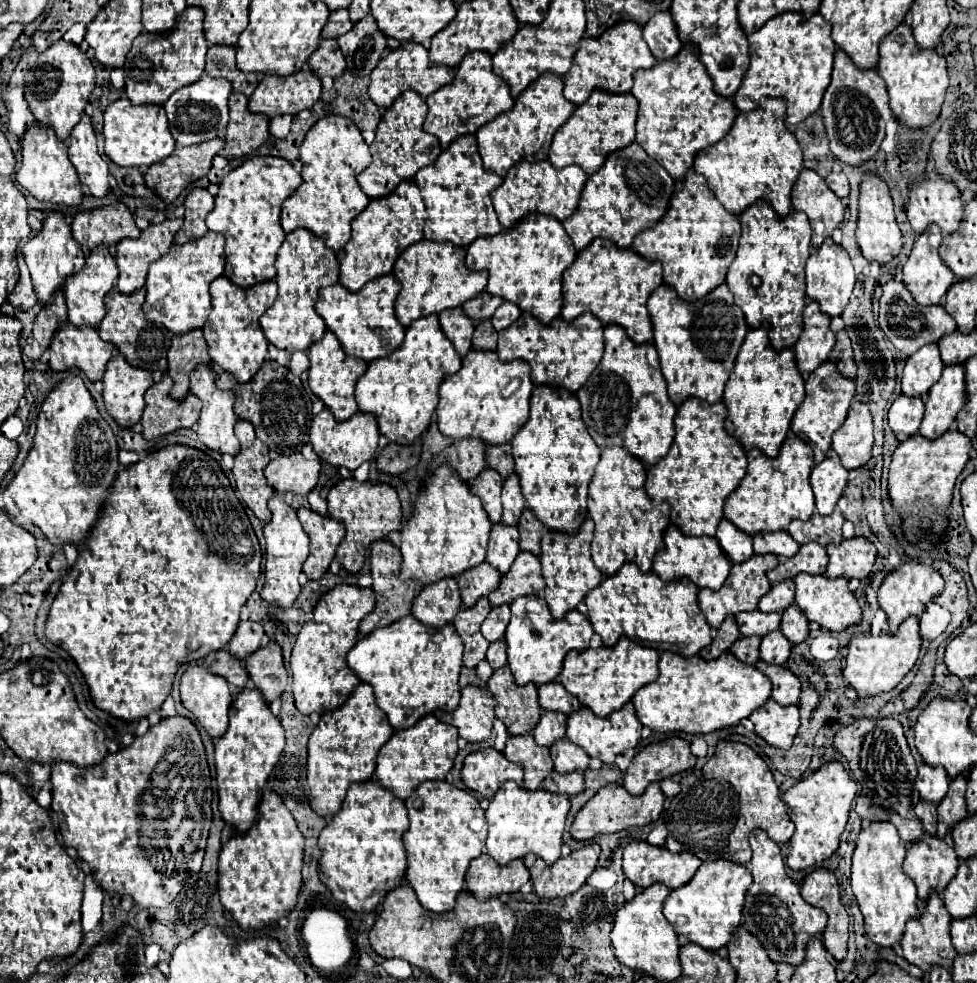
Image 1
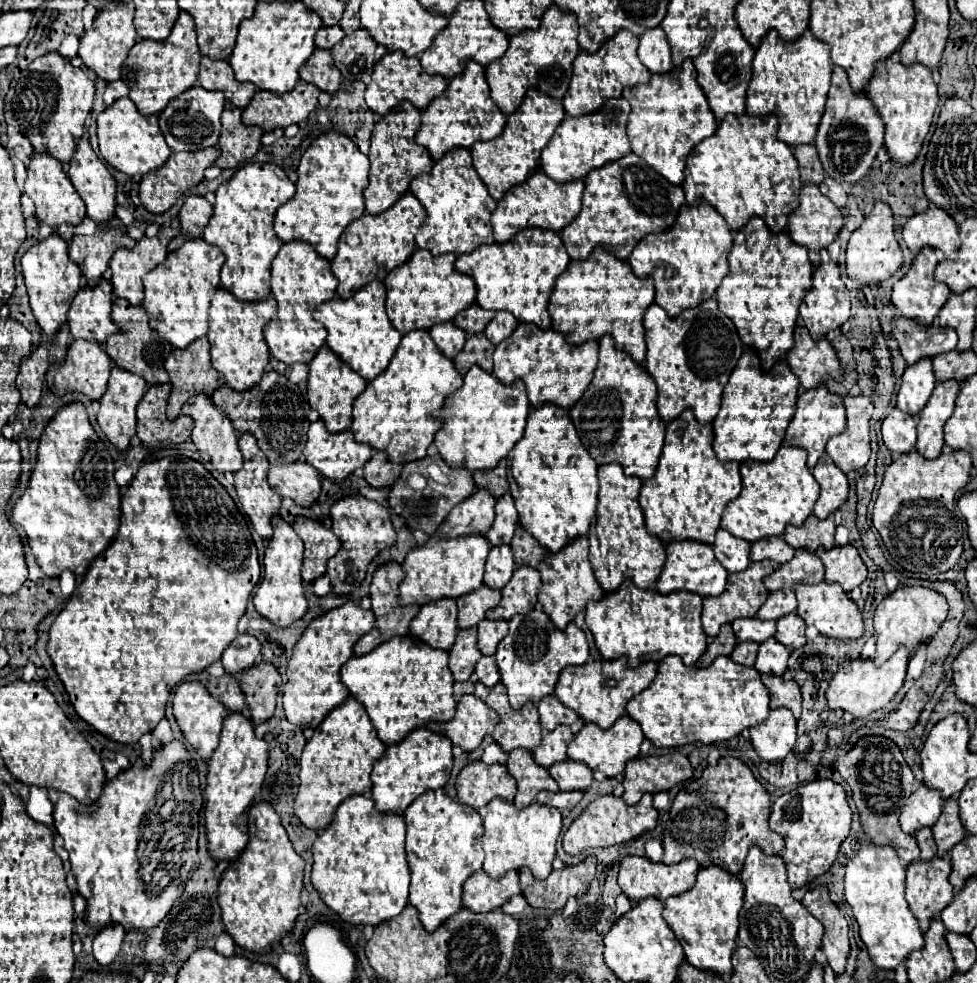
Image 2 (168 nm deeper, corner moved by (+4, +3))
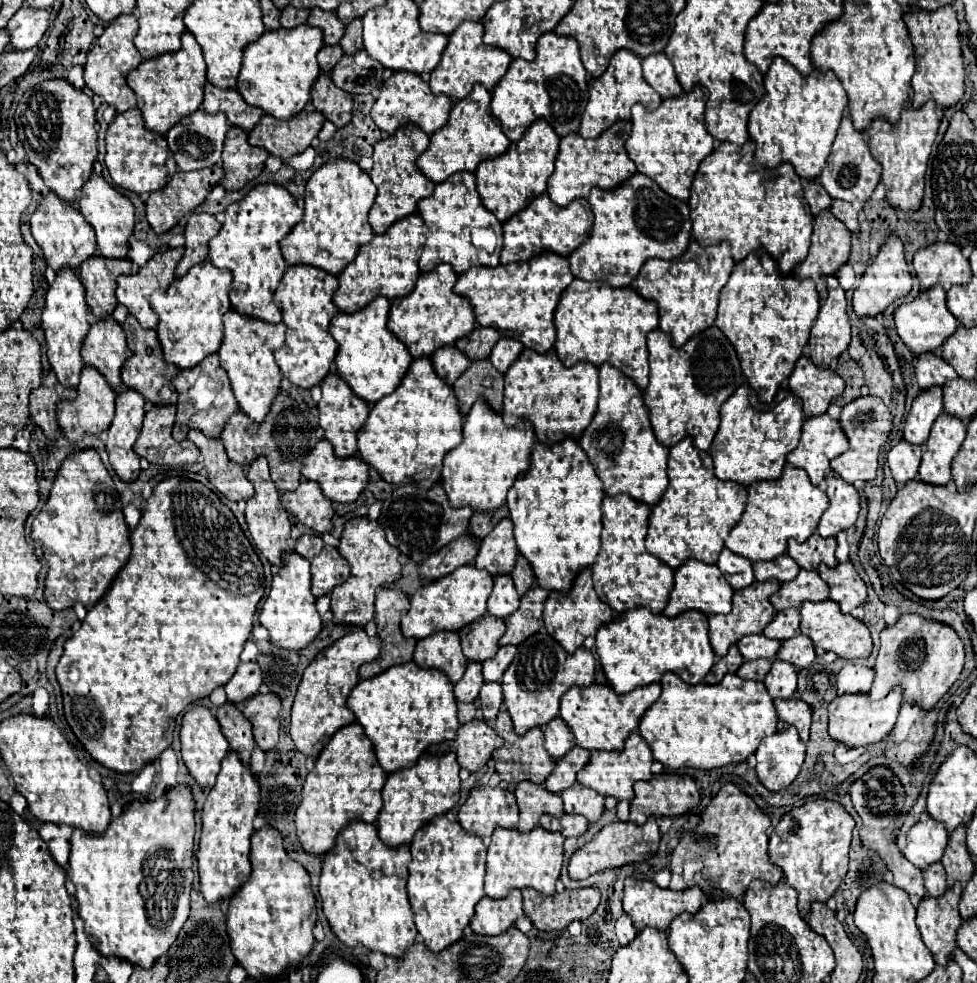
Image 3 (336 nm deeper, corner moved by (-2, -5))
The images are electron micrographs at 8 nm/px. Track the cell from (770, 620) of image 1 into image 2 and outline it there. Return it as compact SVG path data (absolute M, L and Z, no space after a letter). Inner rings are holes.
M753 617L753 619L735 619L731 625L739 641L763 643L775 635L775 621L763 621Z

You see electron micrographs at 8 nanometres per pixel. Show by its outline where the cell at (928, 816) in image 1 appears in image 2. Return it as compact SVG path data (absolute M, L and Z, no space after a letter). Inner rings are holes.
M923 827L923 831L919 831L919 835L915 835L915 839L917 839L917 845L919 845L919 849L921 849L919 859L929 861L929 859L935 855L935 851L937 851L935 841L933 841L933 831L931 831L931 827Z

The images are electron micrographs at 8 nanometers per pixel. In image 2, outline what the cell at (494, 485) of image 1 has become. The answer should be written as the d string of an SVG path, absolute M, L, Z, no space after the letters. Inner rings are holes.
M473 491L467 499L463 499L463 503L457 503L451 509L451 515L447 515L439 531L449 537L467 533L487 533L493 519L495 499L491 499L491 491Z

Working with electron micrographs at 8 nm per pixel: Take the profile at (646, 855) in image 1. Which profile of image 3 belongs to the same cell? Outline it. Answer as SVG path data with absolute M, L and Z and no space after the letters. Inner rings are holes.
M625 879L625 897L623 897L623 909L625 913L631 917L633 927L637 931L641 931L643 927L653 927L659 931L667 931L669 923L689 911L689 913L697 913L701 909L701 901L703 901L703 891L699 887L687 889L687 891L671 891L671 889L661 889L657 887L653 881L647 879Z

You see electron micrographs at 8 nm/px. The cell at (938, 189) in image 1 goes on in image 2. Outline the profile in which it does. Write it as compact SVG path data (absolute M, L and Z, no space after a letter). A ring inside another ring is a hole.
M931 205L927 211L919 215L913 215L905 223L903 239L913 253L929 245L939 247L945 253L945 257L955 257L961 243L955 219L935 205Z

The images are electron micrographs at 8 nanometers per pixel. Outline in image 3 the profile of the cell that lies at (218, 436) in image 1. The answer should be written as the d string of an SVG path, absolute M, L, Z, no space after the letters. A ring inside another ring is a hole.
M189 431L187 439L193 441L193 445L199 449L203 465L207 469L207 479L217 493L221 493L229 501L247 501L255 495L253 485L245 477L245 469L237 463L231 463L221 441L205 439L201 431Z

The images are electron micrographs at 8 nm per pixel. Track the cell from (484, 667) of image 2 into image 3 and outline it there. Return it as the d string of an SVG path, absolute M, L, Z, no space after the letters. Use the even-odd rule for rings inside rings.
M485 683L479 693L479 703L481 703L481 711L483 711L485 721L495 719L501 709L501 703L503 703L501 685L499 683Z

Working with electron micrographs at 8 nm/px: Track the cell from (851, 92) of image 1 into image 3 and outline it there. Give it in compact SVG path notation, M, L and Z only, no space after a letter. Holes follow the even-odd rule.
M849 117L841 121L841 127L837 131L837 139L833 143L831 155L827 159L827 165L821 173L821 185L833 199L849 201L857 207L865 205L865 201L875 191L877 183L881 179L881 165L869 155L869 145L865 139L865 133L859 133L853 129L853 123Z

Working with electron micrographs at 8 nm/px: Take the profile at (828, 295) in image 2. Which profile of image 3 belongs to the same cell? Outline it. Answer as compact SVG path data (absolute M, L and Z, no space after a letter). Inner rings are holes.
M835 277L827 279L827 287L829 297L821 303L817 323L811 329L809 337L809 359L813 359L819 369L831 367L833 359L839 359L851 341L845 291Z

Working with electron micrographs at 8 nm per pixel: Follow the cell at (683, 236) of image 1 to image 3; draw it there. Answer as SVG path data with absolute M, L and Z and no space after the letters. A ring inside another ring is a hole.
M695 239L691 241L685 255L673 261L649 259L633 281L633 289L647 301L655 301L659 309L659 329L671 335L675 347L683 347L693 335L709 329L715 321L719 303L719 291L729 281L735 263L731 257L729 243L703 249Z

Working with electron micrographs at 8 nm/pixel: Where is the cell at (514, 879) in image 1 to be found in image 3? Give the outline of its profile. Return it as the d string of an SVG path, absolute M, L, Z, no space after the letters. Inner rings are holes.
M511 891L505 899L483 897L475 907L471 929L477 935L501 935L523 915L521 891Z

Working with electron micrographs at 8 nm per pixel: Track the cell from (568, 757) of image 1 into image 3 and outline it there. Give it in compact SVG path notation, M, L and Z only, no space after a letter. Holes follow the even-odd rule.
M575 783L573 787L565 789L561 793L561 799L565 803L565 813L575 813L575 815L583 815L589 823L599 821L599 817L603 815L605 807L603 807L603 797L597 795L593 789L583 787L579 783Z

